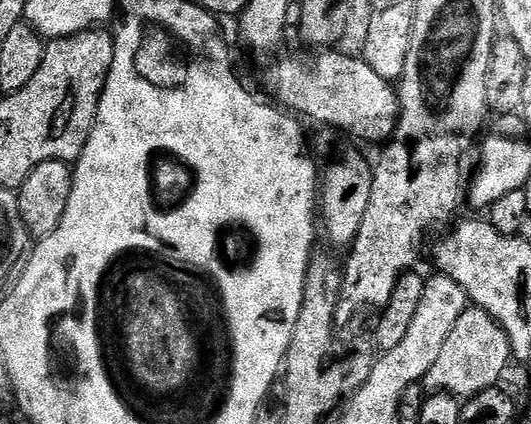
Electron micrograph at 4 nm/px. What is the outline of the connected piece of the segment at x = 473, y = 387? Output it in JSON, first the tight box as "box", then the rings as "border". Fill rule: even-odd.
{"box":[422,308,503,398],"border":[[[469,308],[468,316],[463,313],[462,317],[464,320],[458,318],[460,328],[452,330],[456,332],[456,336],[449,335],[446,338],[437,361],[430,366],[430,370],[423,378],[422,386],[427,393],[447,392],[448,395],[457,398],[471,398],[480,392],[492,390],[488,384],[488,376],[484,376],[484,372],[488,372],[488,368],[496,372],[496,368],[500,368],[500,356],[480,356],[480,352],[492,352],[492,348],[500,344],[500,334],[503,330],[499,327],[492,328],[494,321],[488,324],[489,320],[484,320],[485,312],[476,308]],[[476,320],[480,320],[480,328],[476,328]],[[468,352],[476,352],[476,356],[468,356]],[[488,360],[492,360],[492,364],[488,364]]]}

